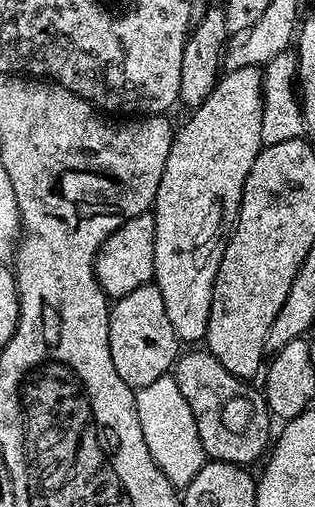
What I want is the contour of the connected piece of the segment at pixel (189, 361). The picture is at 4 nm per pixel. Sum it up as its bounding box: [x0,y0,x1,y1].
[171,351,271,467]

